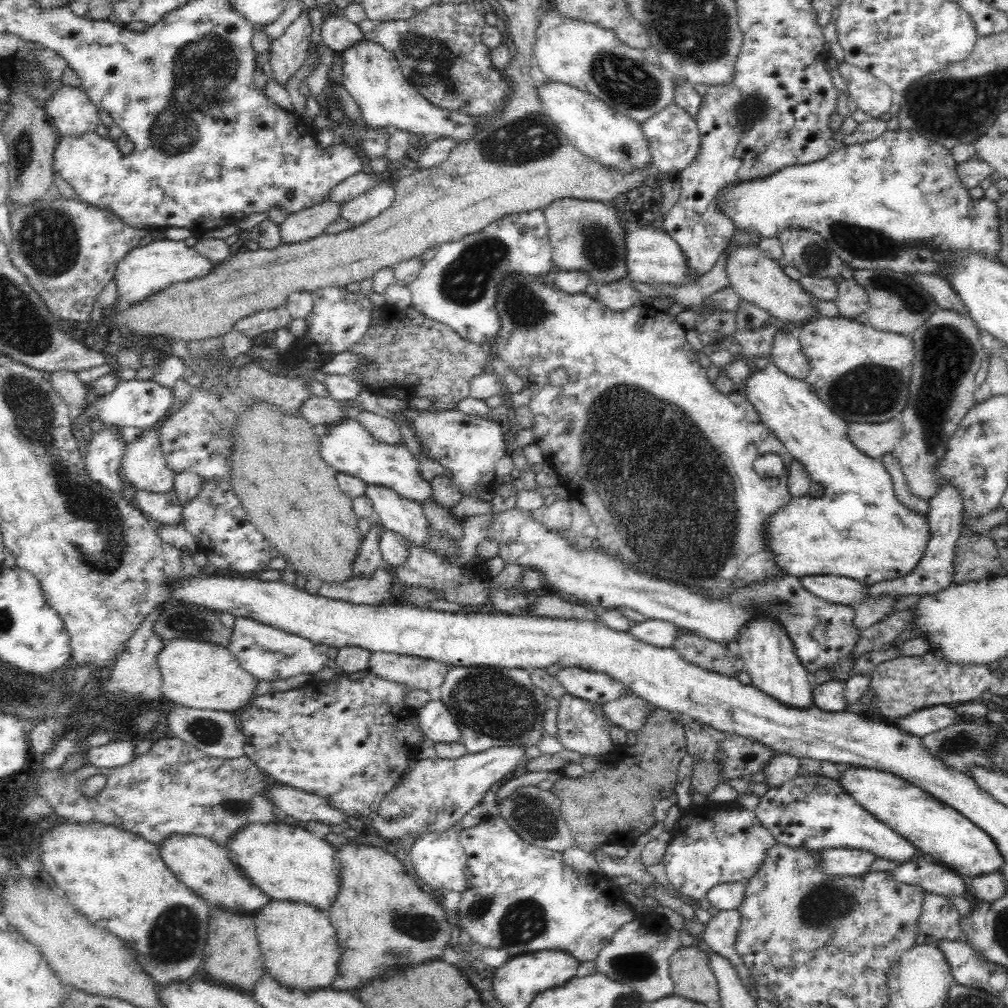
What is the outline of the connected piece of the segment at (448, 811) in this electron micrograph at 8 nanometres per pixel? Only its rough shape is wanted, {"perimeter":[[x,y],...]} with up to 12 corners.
{"perimeter":[[526,745],[430,756],[380,802],[380,836],[450,828]]}

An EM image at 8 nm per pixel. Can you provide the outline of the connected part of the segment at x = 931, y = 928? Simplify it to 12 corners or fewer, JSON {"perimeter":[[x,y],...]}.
{"perimeter":[[927,893],[916,944],[958,940],[960,913]]}

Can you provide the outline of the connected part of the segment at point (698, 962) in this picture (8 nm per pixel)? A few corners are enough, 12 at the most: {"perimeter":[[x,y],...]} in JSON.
{"perimeter":[[700,944],[669,960],[674,996],[718,1002],[717,982]]}

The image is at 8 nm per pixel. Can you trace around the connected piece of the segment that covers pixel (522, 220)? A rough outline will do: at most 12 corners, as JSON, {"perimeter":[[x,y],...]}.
{"perimeter":[[540,208],[441,245],[411,310],[490,348],[499,280],[553,261]]}

